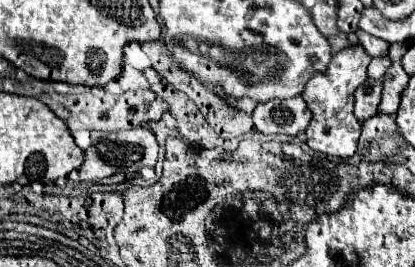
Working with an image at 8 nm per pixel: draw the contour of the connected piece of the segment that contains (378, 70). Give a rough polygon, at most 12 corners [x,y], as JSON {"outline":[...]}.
{"outline":[[390,58],[372,60],[368,64],[368,78],[382,80]]}

